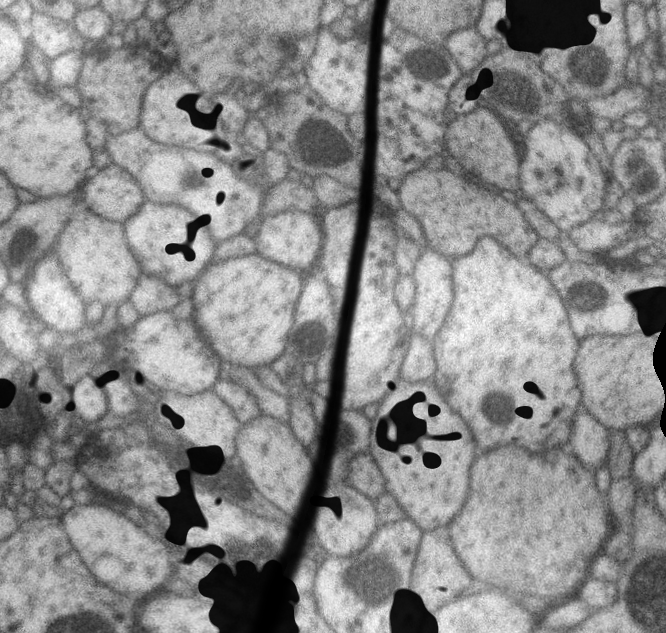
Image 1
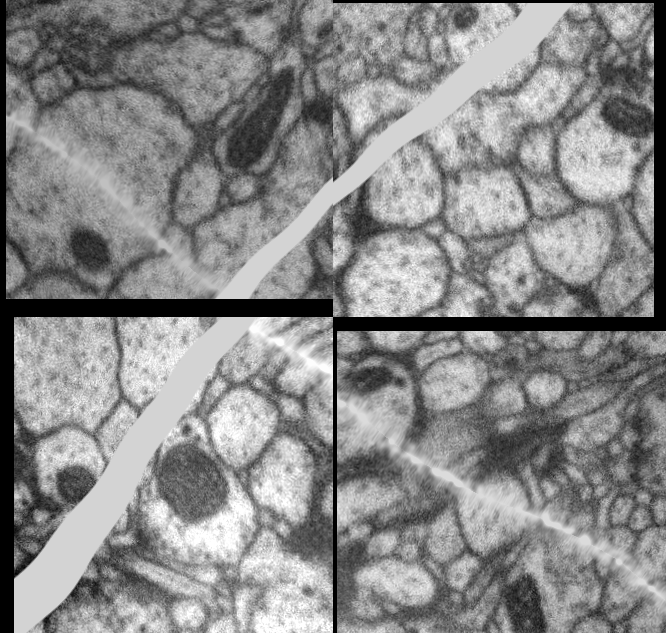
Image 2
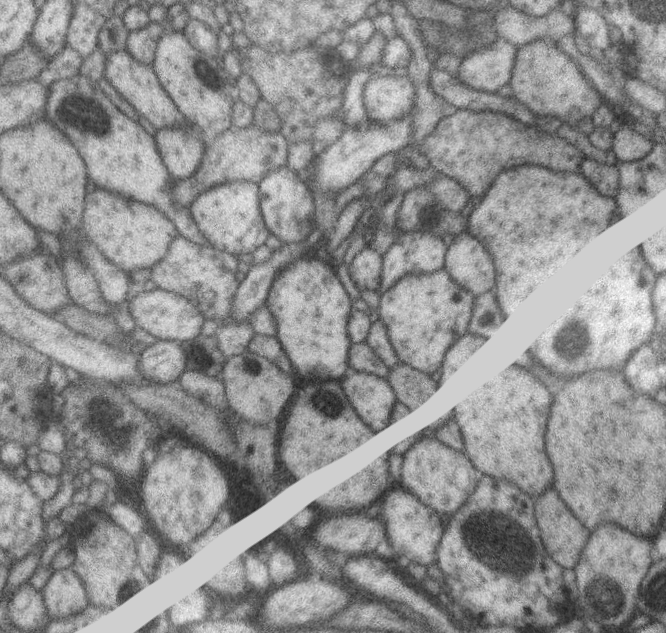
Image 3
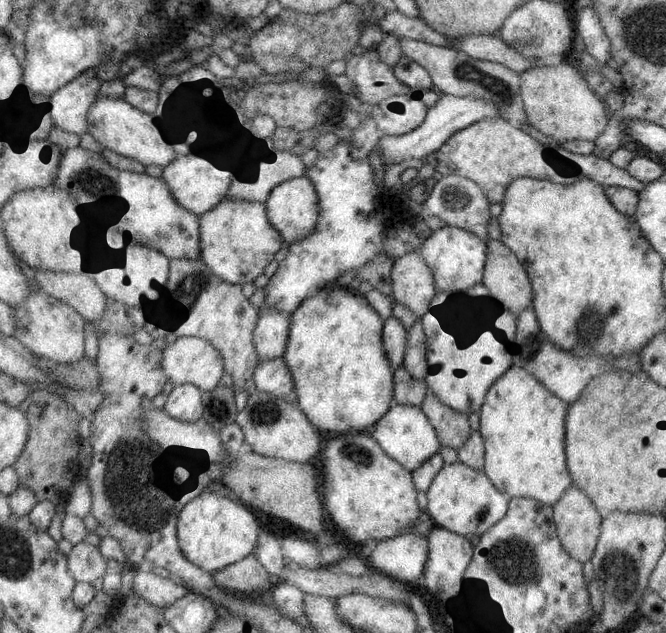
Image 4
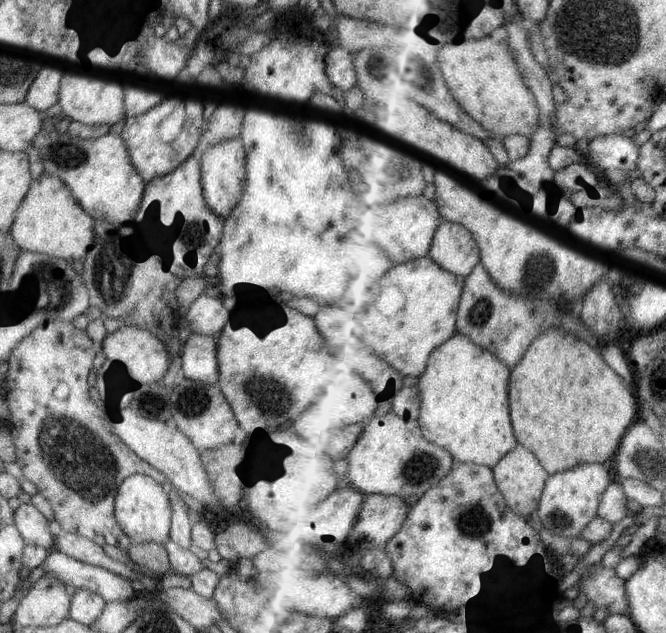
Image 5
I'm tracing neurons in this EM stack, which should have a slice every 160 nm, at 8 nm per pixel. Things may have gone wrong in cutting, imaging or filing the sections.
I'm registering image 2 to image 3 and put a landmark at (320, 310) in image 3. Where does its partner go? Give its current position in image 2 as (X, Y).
(369, 290)

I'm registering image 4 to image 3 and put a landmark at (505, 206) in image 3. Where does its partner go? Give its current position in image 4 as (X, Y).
(535, 221)

